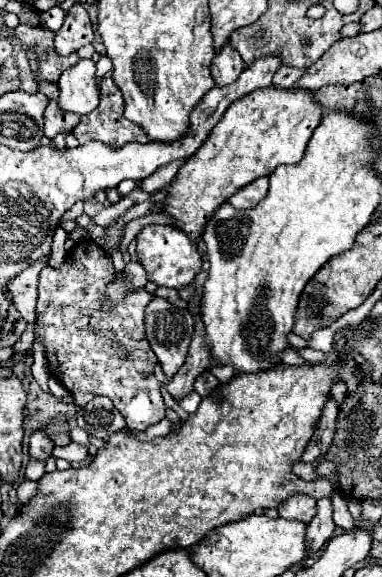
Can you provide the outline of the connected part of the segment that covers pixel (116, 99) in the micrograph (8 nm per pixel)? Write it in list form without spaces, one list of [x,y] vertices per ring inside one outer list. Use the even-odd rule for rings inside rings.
[[[111,73],[103,77],[103,101],[97,109],[81,117],[81,123],[73,129],[79,145],[97,139],[111,149],[121,149],[129,141],[147,141],[141,127],[133,127],[131,121],[123,117],[123,95],[111,79]]]

